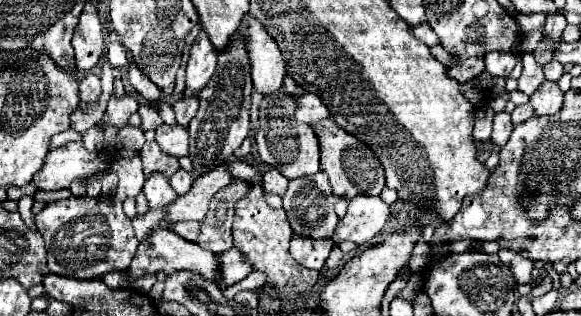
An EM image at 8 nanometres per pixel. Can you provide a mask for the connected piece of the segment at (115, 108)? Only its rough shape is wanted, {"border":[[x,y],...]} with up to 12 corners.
{"border":[[131,96],[109,98],[103,126],[123,128],[139,102]]}

